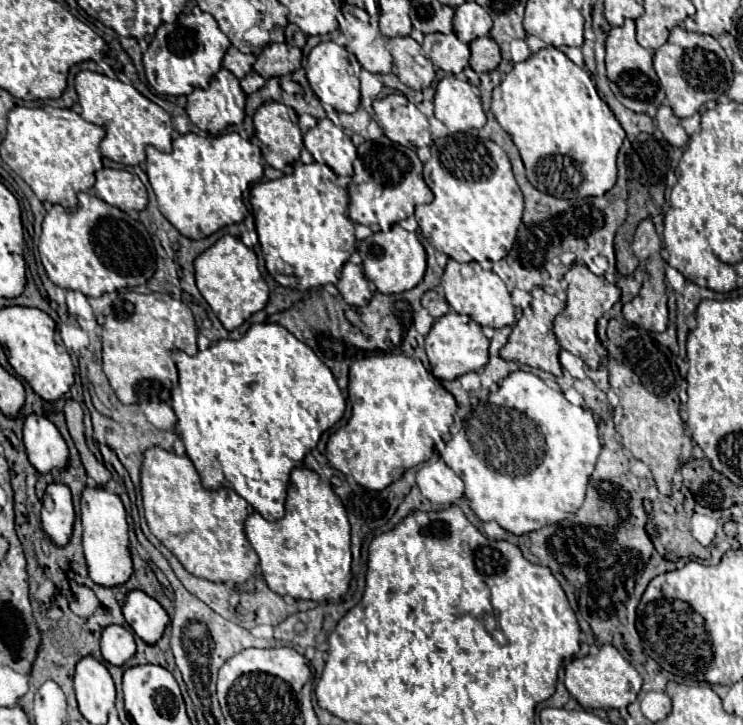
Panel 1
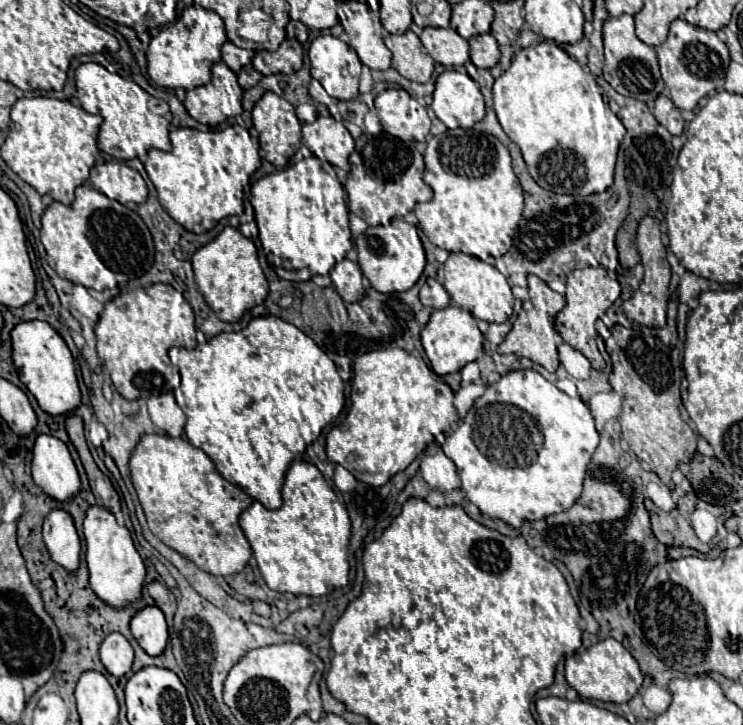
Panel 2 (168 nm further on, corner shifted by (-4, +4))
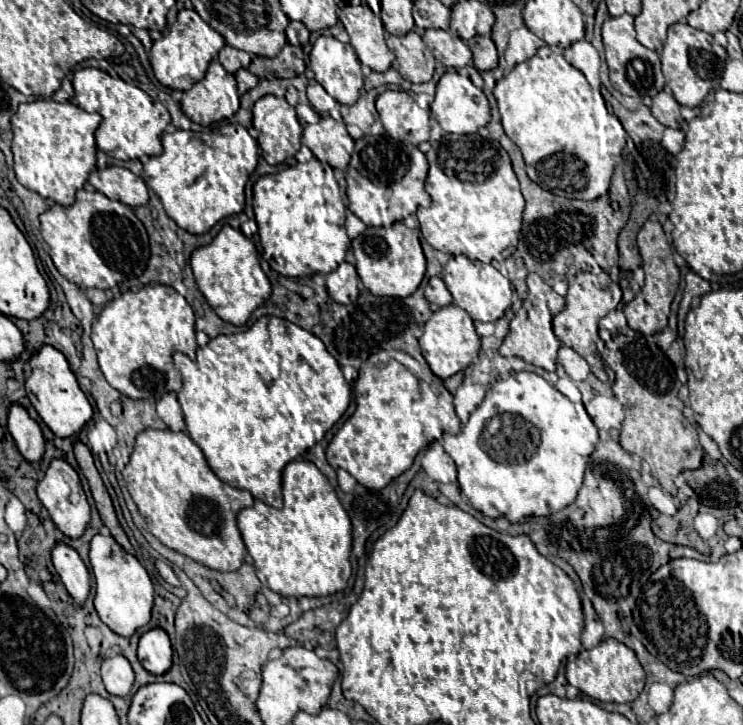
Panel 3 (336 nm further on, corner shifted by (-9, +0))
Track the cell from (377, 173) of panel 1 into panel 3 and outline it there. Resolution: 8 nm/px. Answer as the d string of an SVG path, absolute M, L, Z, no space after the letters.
M365 135L355 141L355 151L345 173L347 207L369 227L387 227L395 221L403 221L413 215L417 207L431 205L431 197L425 191L427 169L427 159L415 145L395 141L389 135Z

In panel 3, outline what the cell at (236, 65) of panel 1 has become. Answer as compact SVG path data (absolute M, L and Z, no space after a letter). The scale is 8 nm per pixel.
M225 45L221 51L219 51L219 63L223 65L223 69L227 69L227 73L235 73L237 69L241 67L249 67L251 63L251 55L245 53L245 51L239 51L235 47L229 47Z

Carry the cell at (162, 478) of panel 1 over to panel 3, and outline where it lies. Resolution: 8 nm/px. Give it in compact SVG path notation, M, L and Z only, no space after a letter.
M145 429L135 439L133 453L129 457L129 463L123 469L123 479L127 483L127 489L139 507L141 515L147 521L149 531L169 549L175 549L193 561L215 569L215 571L237 571L243 565L243 559L247 555L245 543L241 539L241 533L237 529L237 513L243 507L253 505L253 495L243 489L235 489L227 483L223 483L207 465L203 451L199 445L183 431L169 431L169 429Z

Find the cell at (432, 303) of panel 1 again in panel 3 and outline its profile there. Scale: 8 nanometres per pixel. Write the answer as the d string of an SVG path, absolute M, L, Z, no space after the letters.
M431 277L429 285L425 287L425 299L437 307L443 307L443 305L449 305L453 297L441 277Z

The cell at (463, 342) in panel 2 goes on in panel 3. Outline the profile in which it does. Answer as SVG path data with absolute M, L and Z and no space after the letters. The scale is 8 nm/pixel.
M445 305L445 307L439 307L431 315L431 319L425 323L423 335L419 337L419 345L421 345L421 353L423 353L425 361L429 363L431 371L437 377L447 379L447 377L463 371L465 367L469 367L473 363L473 359L479 353L481 341L475 333L473 319L463 309L459 309L457 305Z

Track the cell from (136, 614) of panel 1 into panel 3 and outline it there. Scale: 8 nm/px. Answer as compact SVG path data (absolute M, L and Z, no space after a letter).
M151 629L139 639L137 657L151 675L163 675L171 669L173 649L163 629Z

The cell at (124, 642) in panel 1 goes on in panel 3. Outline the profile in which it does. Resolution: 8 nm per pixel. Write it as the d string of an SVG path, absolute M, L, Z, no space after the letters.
M123 655L105 659L101 665L101 675L103 675L107 693L117 695L117 697L129 695L129 691L133 687L133 669Z

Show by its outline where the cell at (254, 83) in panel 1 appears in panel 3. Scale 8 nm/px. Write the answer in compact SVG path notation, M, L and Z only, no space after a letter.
M239 69L239 73L235 73L235 79L237 79L237 91L241 95L247 93L249 89L253 89L259 83L259 79L253 73L249 73L247 69Z

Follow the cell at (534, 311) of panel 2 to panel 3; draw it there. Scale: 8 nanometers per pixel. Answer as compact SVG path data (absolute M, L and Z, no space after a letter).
M537 273L527 275L527 287L529 287L527 299L523 301L523 307L511 319L509 335L503 339L503 343L499 347L499 353L503 357L509 357L509 355L521 357L523 361L527 361L535 367L543 367L545 371L555 371L557 351L561 347L561 341L553 333L551 319L553 319L553 315L557 315L565 307L565 299L561 295L557 295Z

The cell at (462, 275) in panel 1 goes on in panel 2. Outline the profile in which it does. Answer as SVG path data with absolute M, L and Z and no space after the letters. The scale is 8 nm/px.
M450 253L444 263L444 287L454 305L468 309L476 319L484 319L490 323L504 323L513 313L514 295L506 277L494 267L476 257L464 253Z

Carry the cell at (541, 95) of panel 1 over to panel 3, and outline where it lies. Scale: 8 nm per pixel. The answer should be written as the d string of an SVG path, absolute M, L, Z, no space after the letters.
M577 41L577 43L569 45L563 53L557 47L545 45L531 59L515 65L509 71L509 75L505 75L501 81L497 81L497 85L493 89L495 99L499 103L503 129L507 133L507 137L521 149L529 179L535 181L545 191L551 191L553 195L593 201L593 199L601 197L603 193L607 193L607 189L609 189L609 181L611 181L611 175L615 169L615 159L623 151L627 133L625 133L623 125L619 123L619 119L605 109L605 101L595 101L595 97L593 97L602 96L603 99L605 97L611 99L610 95L606 96L601 91L603 87L599 77L600 68L599 53L589 41Z

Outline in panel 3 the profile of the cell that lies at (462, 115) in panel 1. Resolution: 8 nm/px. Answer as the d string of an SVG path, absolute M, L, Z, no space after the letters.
M468 65L461 69L449 69L437 83L435 101L431 103L431 115L437 119L443 131L467 135L477 133L479 127L485 127L491 121L491 109L487 97L481 88L471 83Z

